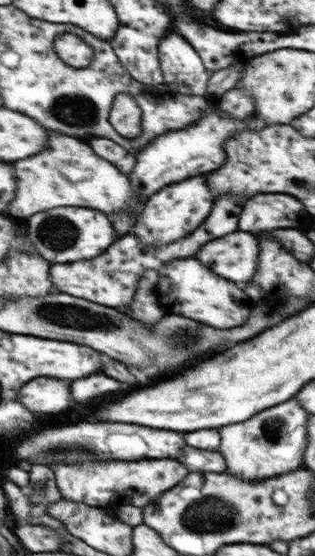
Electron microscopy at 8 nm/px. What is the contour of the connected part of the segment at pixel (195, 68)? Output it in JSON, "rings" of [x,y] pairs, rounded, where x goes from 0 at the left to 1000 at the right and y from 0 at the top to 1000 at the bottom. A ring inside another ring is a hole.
{"rings":[[[537,58],[508,72],[505,94],[517,147],[546,164],[654,174],[657,147],[676,129],[644,117],[613,83],[559,58]]]}

